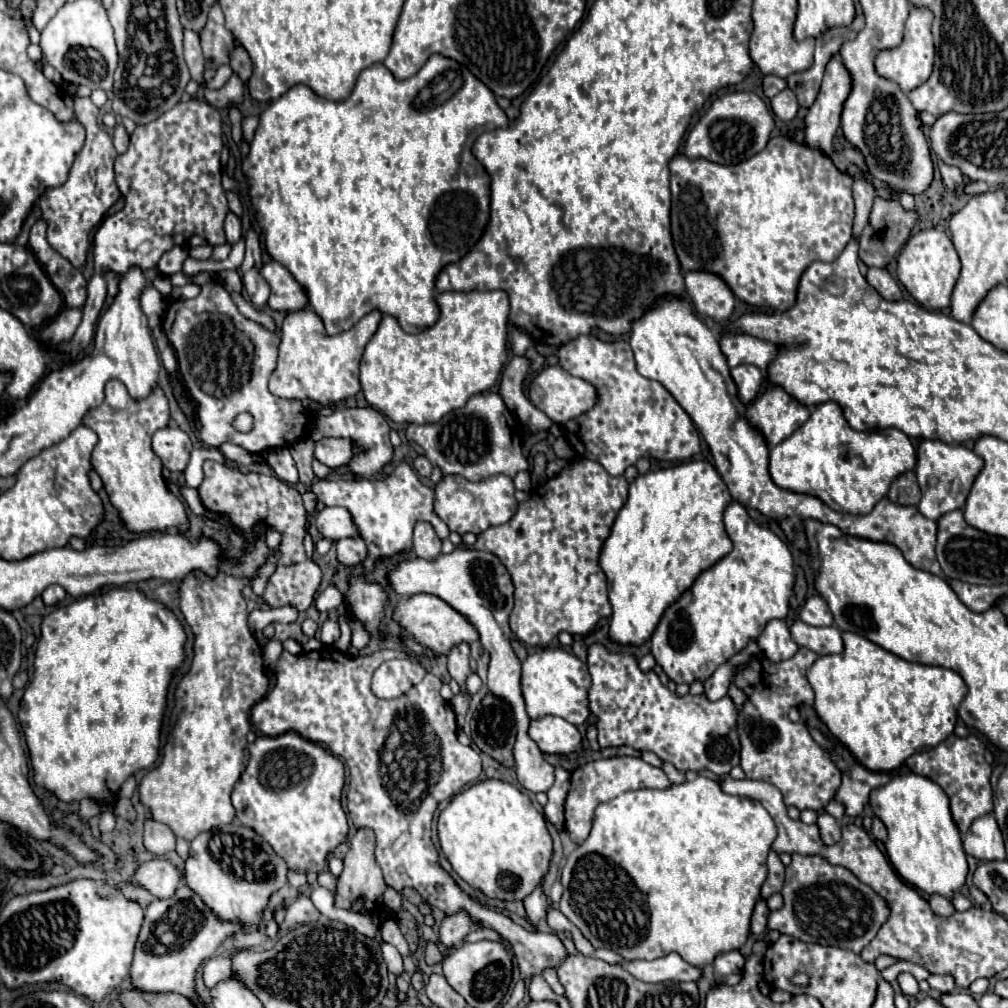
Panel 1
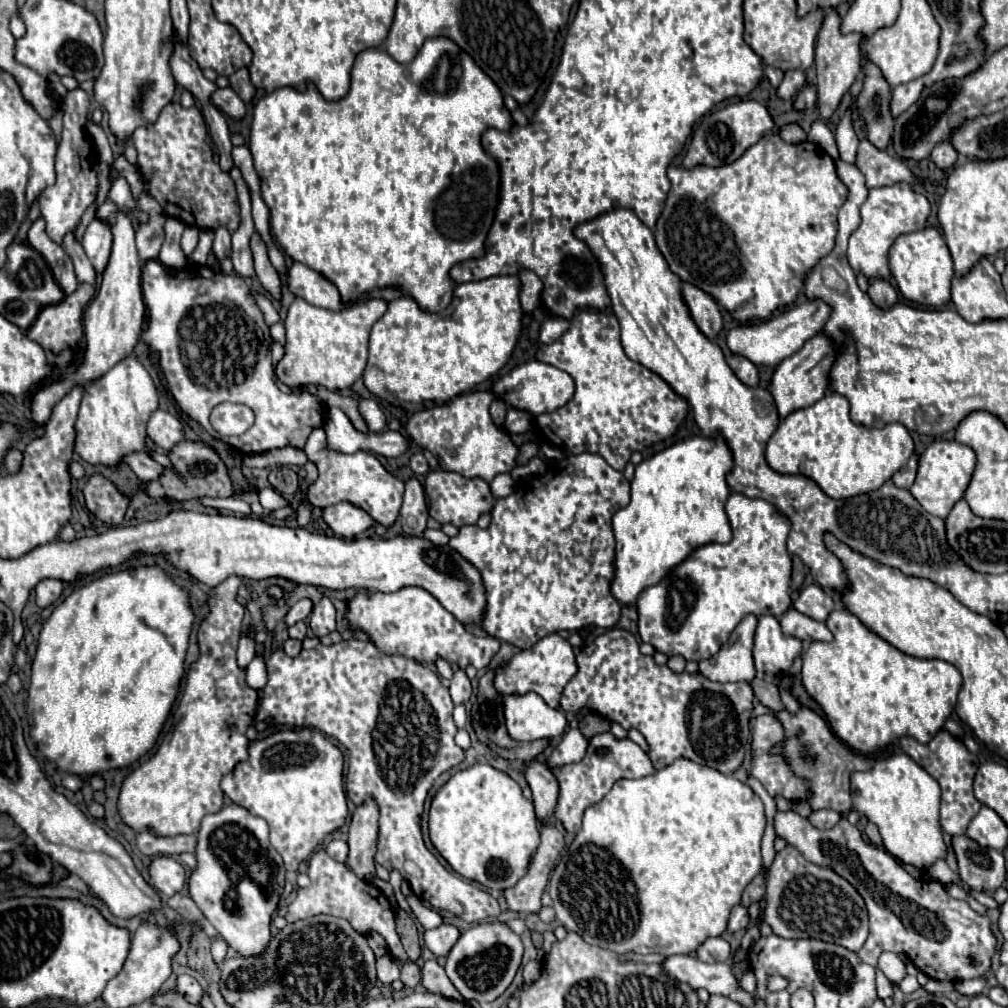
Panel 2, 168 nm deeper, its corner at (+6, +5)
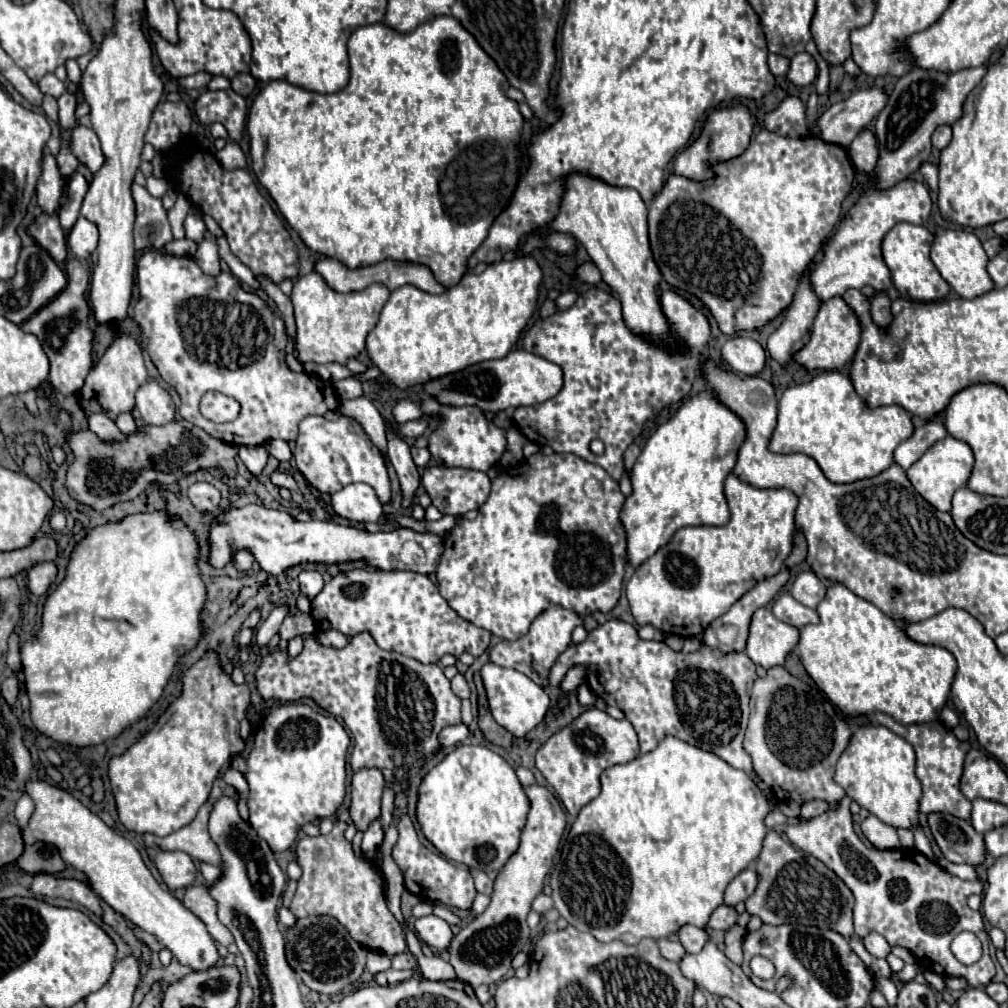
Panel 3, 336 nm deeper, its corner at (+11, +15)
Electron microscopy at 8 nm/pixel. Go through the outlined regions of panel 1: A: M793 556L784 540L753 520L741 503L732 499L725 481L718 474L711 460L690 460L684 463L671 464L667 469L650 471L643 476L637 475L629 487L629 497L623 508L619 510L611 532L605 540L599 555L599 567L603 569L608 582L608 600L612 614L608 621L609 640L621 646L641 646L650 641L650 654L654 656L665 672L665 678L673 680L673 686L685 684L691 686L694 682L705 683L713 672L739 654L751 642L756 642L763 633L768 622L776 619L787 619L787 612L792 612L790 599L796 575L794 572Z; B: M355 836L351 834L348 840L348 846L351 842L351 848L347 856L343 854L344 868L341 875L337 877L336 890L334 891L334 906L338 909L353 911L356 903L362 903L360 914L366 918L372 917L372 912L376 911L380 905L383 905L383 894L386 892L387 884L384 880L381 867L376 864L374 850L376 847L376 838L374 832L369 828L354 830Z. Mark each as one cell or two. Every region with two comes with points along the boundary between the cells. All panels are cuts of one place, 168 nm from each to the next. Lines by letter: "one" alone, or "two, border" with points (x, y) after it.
A: two, border (733, 500), (722, 513), (731, 549), (705, 569), (662, 614), (650, 640)
B: one

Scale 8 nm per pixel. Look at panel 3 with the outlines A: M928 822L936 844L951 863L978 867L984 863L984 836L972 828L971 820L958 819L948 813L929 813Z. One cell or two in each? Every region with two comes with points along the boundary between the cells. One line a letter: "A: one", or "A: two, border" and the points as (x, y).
A: one

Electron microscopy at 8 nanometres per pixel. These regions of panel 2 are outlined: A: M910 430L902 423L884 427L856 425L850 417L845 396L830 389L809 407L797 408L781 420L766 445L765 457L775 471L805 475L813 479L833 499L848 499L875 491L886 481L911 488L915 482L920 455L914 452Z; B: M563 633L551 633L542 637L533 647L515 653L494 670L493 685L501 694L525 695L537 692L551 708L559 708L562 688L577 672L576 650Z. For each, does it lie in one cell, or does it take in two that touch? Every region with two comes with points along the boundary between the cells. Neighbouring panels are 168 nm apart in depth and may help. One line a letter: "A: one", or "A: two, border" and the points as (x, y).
A: two, border (914, 452), (892, 476), (892, 479)
B: one

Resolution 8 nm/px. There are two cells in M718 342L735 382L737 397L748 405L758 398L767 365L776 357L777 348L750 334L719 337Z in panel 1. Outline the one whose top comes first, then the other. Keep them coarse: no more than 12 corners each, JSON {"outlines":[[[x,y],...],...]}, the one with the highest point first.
{"outlines":[[[750,334],[718,339],[729,369],[753,365],[766,371],[774,344]],[[757,366],[730,369],[743,405],[758,398],[765,372]]]}

